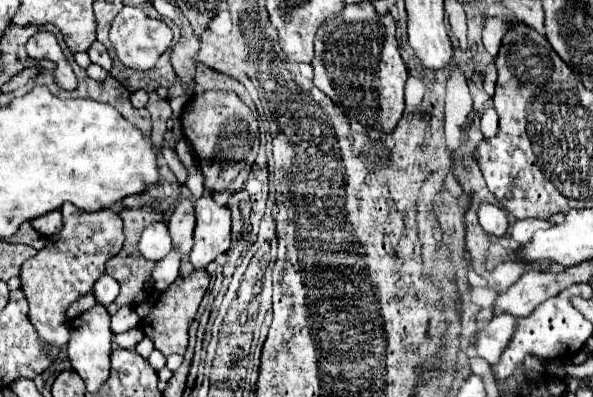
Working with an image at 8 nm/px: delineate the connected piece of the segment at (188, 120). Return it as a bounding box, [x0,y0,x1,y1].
[180,91,260,193]

